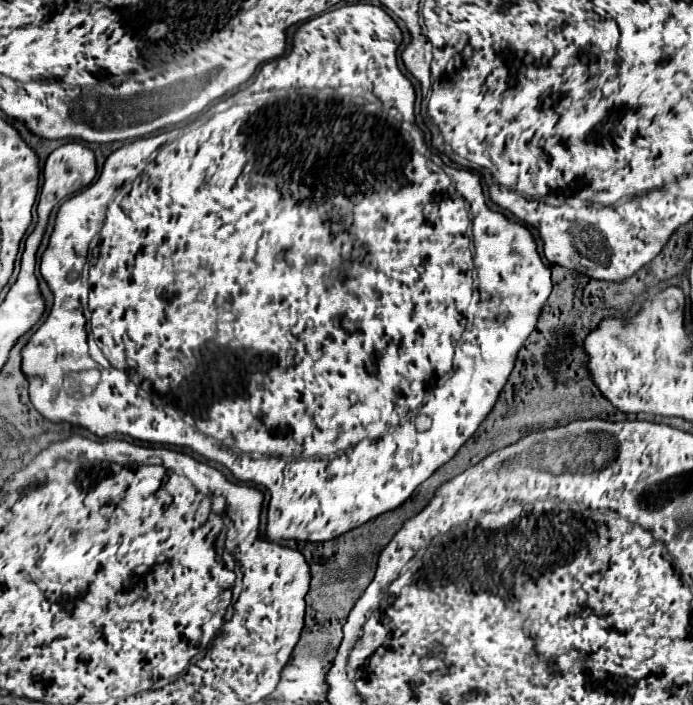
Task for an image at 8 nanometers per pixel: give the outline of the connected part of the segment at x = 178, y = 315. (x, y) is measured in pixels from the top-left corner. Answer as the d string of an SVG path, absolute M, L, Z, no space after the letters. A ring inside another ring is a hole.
M347 4L347 6L341 6L341 8L335 8L335 10L331 10L331 12L325 12L325 14L321 14L321 16L317 16L317 18L313 18L313 20L309 20L309 22L307 22L307 24L303 24L303 26L301 26L301 28L299 28L299 30L297 30L297 32L295 32L295 36L293 36L293 46L291 46L291 50L289 50L289 52L287 52L287 54L283 54L283 56L279 56L279 58L273 58L273 60L269 60L269 62L265 62L265 64L263 64L263 66L261 66L261 70L259 70L259 72L257 72L257 76L255 76L255 82L253 82L253 84L251 84L251 86L247 86L247 88L244 88L244 89L243 89L243 90L241 90L241 91L238 91L238 92L237 92L237 93L236 93L236 94L233 94L233 96L231 96L231 98L227 98L227 100L223 100L223 102L221 102L221 104L217 104L217 106L213 106L213 108L211 108L211 110L209 110L209 112L207 112L207 114L203 114L203 116L202 116L202 115L201 115L201 116L199 116L199 117L198 117L198 118L197 118L197 119L196 119L196 120L194 120L194 121L193 121L193 122L191 122L191 123L190 123L190 124L188 124L188 125L186 125L186 126L185 126L185 127L183 127L183 128L179 128L179 130L171 130L171 132L163 132L163 134L159 134L159 136L151 136L151 138L143 138L143 140L137 140L137 142L131 142L131 144L129 144L129 146L123 146L123 148L119 148L119 150L115 150L115 152L113 152L113 153L112 153L112 154L111 154L111 155L110 155L110 156L109 156L109 157L108 157L108 158L107 158L107 159L106 159L106 162L105 162L105 164L104 164L104 166L103 166L103 170L102 170L102 173L101 173L101 176L100 176L100 178L98 178L98 180L97 180L97 182L94 182L94 183L93 183L93 184L91 184L91 186L87 186L87 188L85 188L85 190L81 190L81 192L79 192L79 194L75 194L75 196L71 196L71 198L69 198L69 200L65 200L65 202L63 202L63 204L61 204L61 208L59 208L59 212L57 212L57 220L55 220L55 228L53 228L53 234L51 234L51 240L49 240L49 246L47 246L47 250L45 250L45 252L43 252L43 256L41 256L41 274L43 274L43 278L45 278L45 280L47 280L47 284L49 284L49 288L51 288L51 290L53 290L53 296L55 296L55 302L53 302L53 308L51 308L51 312L49 312L49 316L47 316L47 320L45 320L45 324L41 324L41 328L39 328L39 330L37 330L37 332L35 332L35 334L33 334L33 336L31 336L31 340L29 340L29 344L27 344L27 346L25 346L25 350L23 350L23 374L25 374L25 376L27 376L27 378L29 378L29 396L31 396L31 402L33 402L33 406L35 406L35 408L37 408L37 410L39 410L39 412L41 412L41 414L43 414L43 416L45 416L45 418L47 418L47 420L51 420L51 422L71 422L71 424L77 424L77 426L83 426L83 428L87 428L87 430L91 430L91 432L93 432L93 434L97 434L97 436L107 436L107 434L115 434L115 432L117 432L117 434L123 434L123 436L131 436L131 438L135 438L135 440L145 440L145 442L157 442L157 444L175 444L175 446L189 446L189 448L193 448L193 450L195 450L195 452L197 452L197 454L201 454L201 456L205 456L205 458L209 458L209 460L215 460L215 462L219 462L219 464L223 464L223 466L225 466L225 468L227 468L227 469L228 469L228 470L229 470L229 471L230 471L230 472L231 472L231 474L232 474L232 475L233 475L233 477L234 477L234 478L235 478L235 479L236 479L236 480L237 480L237 481L238 481L238 482L241 482L241 483L245 483L245 484L246 484L246 483L249 483L249 484L261 484L261 486L265 486L265 488L267 488L267 490L269 490L269 492L271 492L271 502L269 502L269 514L267 514L267 536L269 536L269 540L273 540L273 542L279 542L279 540L289 540L289 538L295 538L295 540L311 540L311 542L325 542L325 540L333 540L333 538L337 538L337 536L341 536L341 534L345 534L345 532L349 532L349 530L353 530L353 528L357 528L357 526L361 526L361 524L365 524L365 522L367 522L367 520L371 520L371 518L375 518L375 516L379 516L379 514L383 514L383 512L389 512L389 510L393 510L393 508L397 508L397 506L401 506L401 504L403 504L403 502L405 502L405 500L407 500L407 498L409 498L409 496L411 496L411 494L413 494L413 490L415 490L415 488L417 488L417 486L419 486L419 484L421 484L421 482L423 482L423 480L427 480L427 478L429 478L429 476L431 476L431 474L433 474L433 472L435 472L435 470L437 470L437 468L439 468L439 466L441 466L441 464L445 464L445 462L447 462L447 460L449 460L449 458L451 458L451 456L453 456L453 454L455 454L455 452L457 452L457 450L459 450L459 448L461 448L461 446L463 446L463 442L465 442L465 440L467 440L467 438L471 438L471 436L473 436L473 432L475 432L475 430L477 430L477 426L479 426L479 424L481 424L481 422L483 422L483 418L485 418L485 416L487 416L487 414L489 414L489 412L491 412L491 408L493 408L493 404L495 404L495 402L497 402L497 396L499 396L499 392L501 392L501 388L503 388L503 386L505 386L505 382L507 382L507 378L509 378L509 374L511 374L511 370L513 370L513 364L515 364L515 356L517 356L517 352L519 352L519 348L521 348L521 346L523 346L523 342L525 342L525 340L527 340L527 336L529 336L529 335L530 335L530 334L531 334L531 332L532 332L532 331L533 331L533 330L534 330L534 328L535 328L535 326L536 326L536 322L537 322L537 320L538 320L538 317L539 317L539 315L540 315L540 313L541 313L541 308L543 308L543 304L545 304L545 300L547 300L547 296L549 296L549 292L551 292L551 286L553 286L553 284L551 284L551 270L549 270L549 268L547 268L547 266L545 266L545 264L543 264L543 262L541 262L541 256L539 256L539 252L537 252L537 244L535 244L535 238L533 238L533 234L531 234L531 232L529 232L529 230L527 230L527 228L525 228L525 226L523 226L523 224L519 224L519 222L511 222L511 220L509 220L509 218L507 218L507 216L505 216L505 214L501 214L501 212L495 212L495 210L491 210L491 208L489 208L489 206L487 206L487 202L485 202L485 194L483 194L483 186L481 186L481 178L479 178L479 174L475 174L475 172L469 172L469 170L465 170L465 168L451 168L451 166L447 166L447 165L446 165L446 166L445 166L445 164L444 164L444 163L443 163L443 162L442 162L442 160L441 160L441 158L440 158L440 157L439 157L439 156L438 156L438 155L437 155L437 154L436 154L436 153L431 153L431 152L430 152L430 151L429 151L429 148L428 148L428 151L427 151L427 152L423 152L423 153L422 153L422 147L413 147L413 142L411 142L411 137L413 137L413 138L415 138L415 137L416 137L416 138L417 138L417 137L418 137L418 136L421 136L421 137L420 137L420 138L421 138L421 140L422 140L422 138L423 138L423 133L421 133L421 131L420 131L420 129L419 129L419 128L418 128L418 126L415 126L415 127L416 127L416 129L415 129L415 130L416 130L416 131L417 131L417 132L418 132L418 133L419 133L419 135L418 135L418 134L416 134L416 135L415 135L415 134L414 134L414 133L412 133L412 132L414 132L414 131L412 131L412 127L411 127L411 125L410 125L410 126L409 126L409 128L405 128L405 130L404 130L404 129L403 129L403 130L401 130L401 128L400 128L400 127L399 127L399 125L400 125L400 124L403 124L403 122L405 122L405 121L411 121L411 122L412 122L412 123L405 123L405 124L414 124L414 123L415 123L415 115L414 115L414 103L415 103L415 99L416 99L416 94L415 94L415 90L414 90L414 87L413 87L413 84L411 84L411 82L409 82L409 80L407 80L407 78L405 78L405 76L403 76L403 72L401 72L401 70L399 70L399 66L397 66L397 48L399 48L399 44L401 44L401 42L403 42L403 30L401 30L401 28L399 28L399 24L397 24L397 22L395 22L395 20L393 20L393 18L391 18L391 16L389 16L389 14L387 14L387 12L385 12L385 10L383 10L383 8L381 8L381 6L373 6L373 4ZM449 180L451 180L451 182L453 182L453 186L455 186L455 188L457 188L457 194L459 194L459 196L461 196L461 198L465 198L465 202L467 202L467 208L469 208L469 214L467 214L467 208L465 208L465 204L463 204L463 200L461 200L461 198L459 198L459 196L457 196L457 194L455 194L455 190L453 190L453 188L451 188L451 182L449 182ZM91 240L97 240L97 246L95 246L95 250L93 250L93 256L91 256L91 262L89 262L89 284L91 284L91 290L89 290L89 308L91 308L91 312L87 312L87 304L88 304L88 289L83 289L83 288L84 288L84 287L83 287L83 285L82 285L82 282L81 282L81 272L83 272L83 266L85 266L85 262L87 262L87 248L89 248L89 242L91 242ZM417 414L425 414L425 416L429 416L429 418L431 418L431 428L427 428L427 430L423 430L423 432L419 432L419 430L417 430L417 428L415 428L415 418L417 418Z

